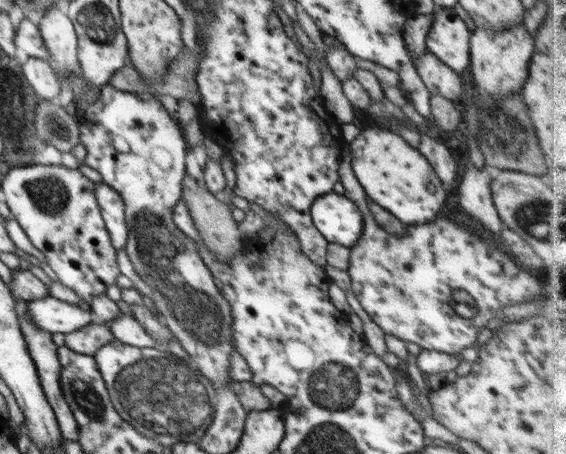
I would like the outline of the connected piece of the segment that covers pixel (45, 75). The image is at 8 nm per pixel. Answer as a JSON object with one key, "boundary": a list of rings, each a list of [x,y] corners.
{"boundary":[[[31,58],[21,69],[39,102],[43,100],[58,102],[61,84],[47,60]]]}

